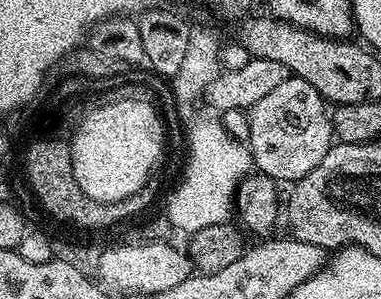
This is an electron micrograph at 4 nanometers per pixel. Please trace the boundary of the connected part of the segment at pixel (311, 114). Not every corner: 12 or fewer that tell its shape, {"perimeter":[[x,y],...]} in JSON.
{"perimeter":[[288,77],[249,112],[260,175],[294,181],[333,146],[333,115]]}

